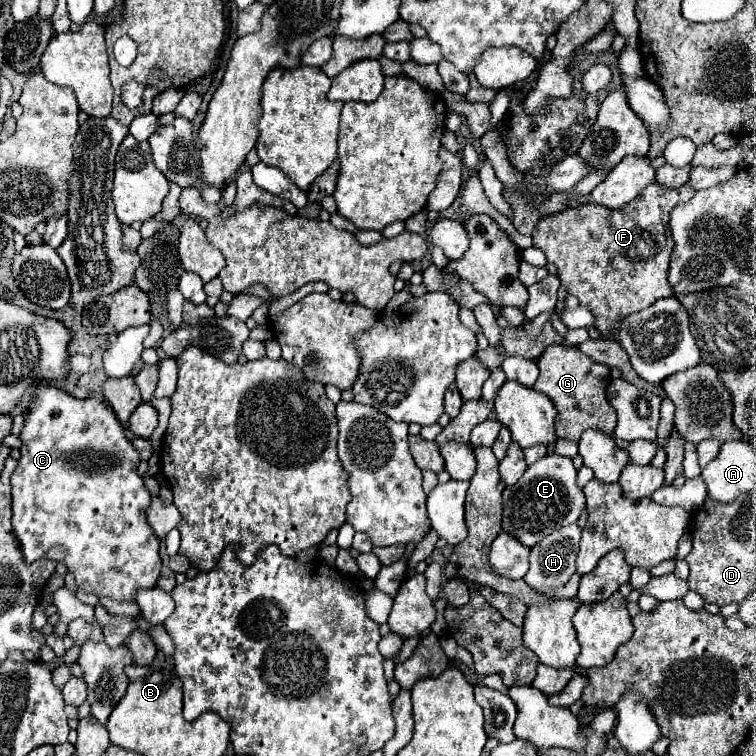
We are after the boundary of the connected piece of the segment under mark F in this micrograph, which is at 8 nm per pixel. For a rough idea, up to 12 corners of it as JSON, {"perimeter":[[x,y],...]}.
{"perimeter":[[649,185],[611,211],[543,217],[533,247],[603,339],[657,299],[669,215],[695,191]]}

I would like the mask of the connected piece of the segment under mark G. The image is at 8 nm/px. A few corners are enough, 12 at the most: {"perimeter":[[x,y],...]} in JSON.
{"perimeter":[[549,345],[533,389],[557,409],[557,439],[613,435],[609,367]]}

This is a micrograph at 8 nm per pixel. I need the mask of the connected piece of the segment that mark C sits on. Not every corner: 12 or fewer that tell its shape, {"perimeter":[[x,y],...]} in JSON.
{"perimeter":[[39,387],[11,475],[25,561],[133,601],[161,573],[115,413]]}

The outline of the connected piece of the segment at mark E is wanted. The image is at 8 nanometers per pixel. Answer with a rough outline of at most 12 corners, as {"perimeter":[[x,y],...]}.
{"perimeter":[[549,453],[503,491],[503,531],[533,547],[575,523],[573,461]]}

